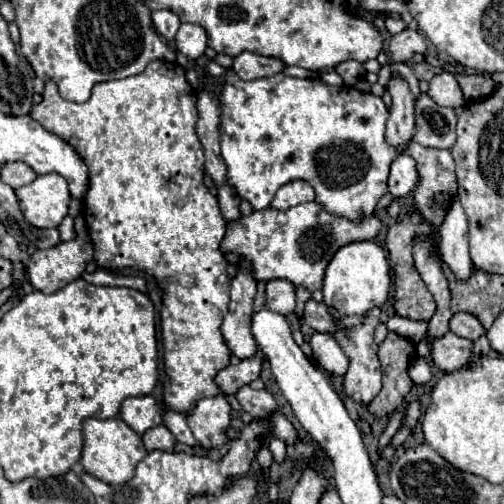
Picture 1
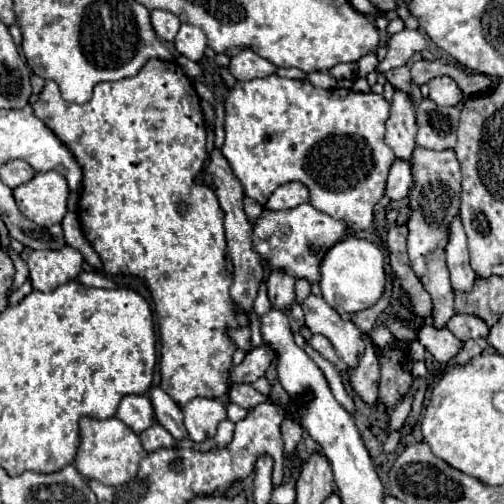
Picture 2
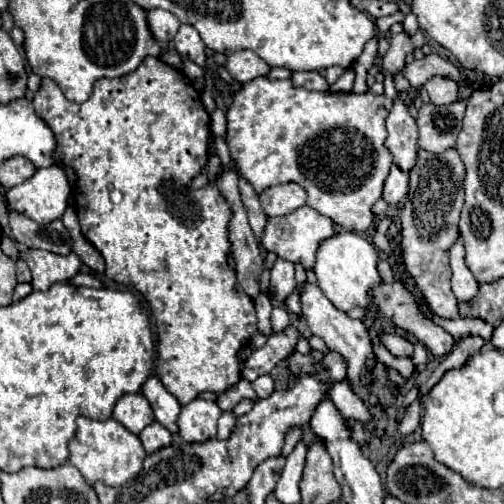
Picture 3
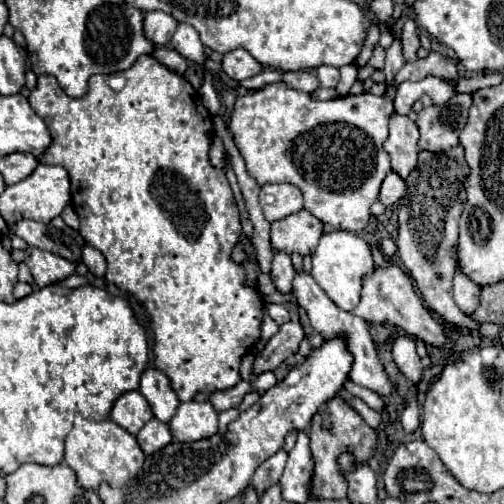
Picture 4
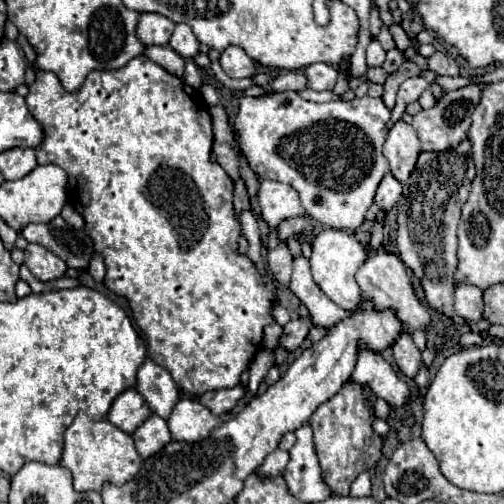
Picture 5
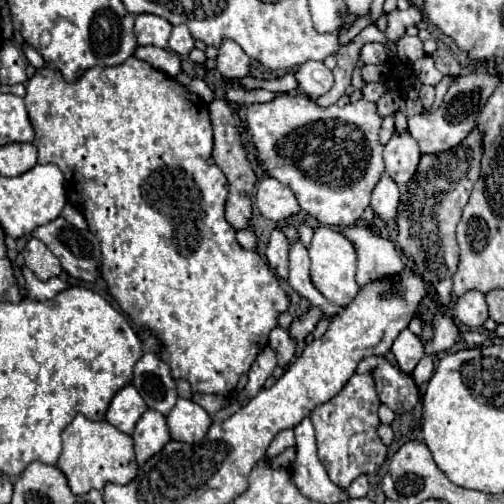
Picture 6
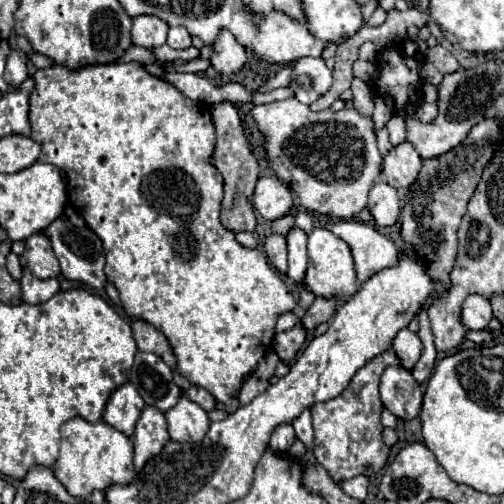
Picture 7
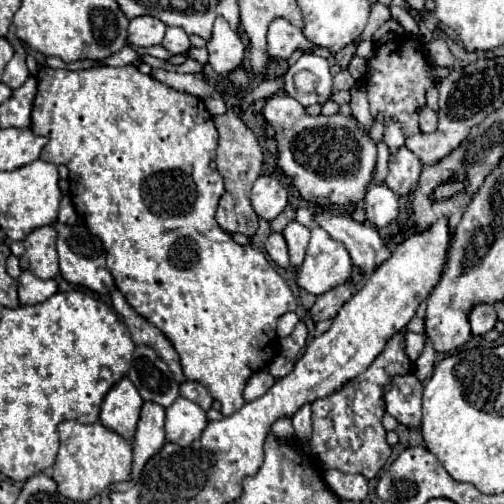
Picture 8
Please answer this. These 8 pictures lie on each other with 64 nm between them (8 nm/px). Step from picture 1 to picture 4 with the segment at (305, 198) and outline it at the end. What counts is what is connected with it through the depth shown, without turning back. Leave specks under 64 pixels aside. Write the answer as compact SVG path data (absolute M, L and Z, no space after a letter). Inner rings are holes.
M266 184L260 190L260 206L268 222L276 222L304 208L302 192L292 184Z

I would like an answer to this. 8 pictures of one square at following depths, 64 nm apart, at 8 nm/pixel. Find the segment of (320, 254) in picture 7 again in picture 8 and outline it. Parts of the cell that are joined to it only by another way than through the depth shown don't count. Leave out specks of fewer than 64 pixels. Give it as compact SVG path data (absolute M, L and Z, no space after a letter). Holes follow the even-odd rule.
M312 228L304 266L296 274L298 286L310 294L320 296L340 284L346 284L350 278L352 260L344 244L332 240L324 228Z

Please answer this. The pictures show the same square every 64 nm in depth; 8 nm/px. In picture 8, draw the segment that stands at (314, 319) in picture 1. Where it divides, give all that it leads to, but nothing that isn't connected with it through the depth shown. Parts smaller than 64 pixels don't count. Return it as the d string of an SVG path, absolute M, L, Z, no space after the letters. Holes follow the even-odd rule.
M296 220L290 222L282 236L288 242L288 252L290 252L290 272L296 272L300 268L300 264L304 262L304 254L306 254L306 246L310 240L310 230L302 224L298 224ZM414 374L392 376L390 390L384 392L386 412L404 426L420 426L422 422L424 386Z

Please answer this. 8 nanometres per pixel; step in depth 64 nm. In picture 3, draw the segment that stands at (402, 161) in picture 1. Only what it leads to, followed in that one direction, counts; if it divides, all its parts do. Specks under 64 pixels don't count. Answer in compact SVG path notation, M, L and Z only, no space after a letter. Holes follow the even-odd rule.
M392 164L390 174L388 174L388 178L386 178L386 184L384 184L384 194L382 194L382 198L384 198L388 204L396 204L396 202L400 202L406 194L408 194L408 172L404 172L404 170L400 170L396 164Z

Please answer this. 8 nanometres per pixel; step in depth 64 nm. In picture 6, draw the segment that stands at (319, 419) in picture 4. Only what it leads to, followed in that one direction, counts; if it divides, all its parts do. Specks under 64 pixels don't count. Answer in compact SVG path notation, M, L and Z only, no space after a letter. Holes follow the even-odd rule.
M354 374L332 400L310 412L310 420L316 428L318 458L324 464L328 478L342 490L346 490L356 476L376 472L386 458L386 446L376 432L380 424L378 406L380 400L372 376Z

